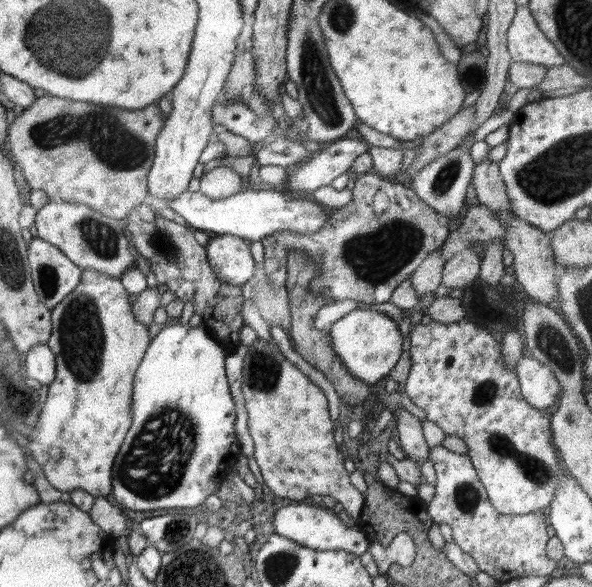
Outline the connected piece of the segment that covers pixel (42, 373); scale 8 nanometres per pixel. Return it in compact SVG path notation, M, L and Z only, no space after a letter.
M45 344L32 346L25 354L25 374L42 385L51 384L56 375L56 356Z

